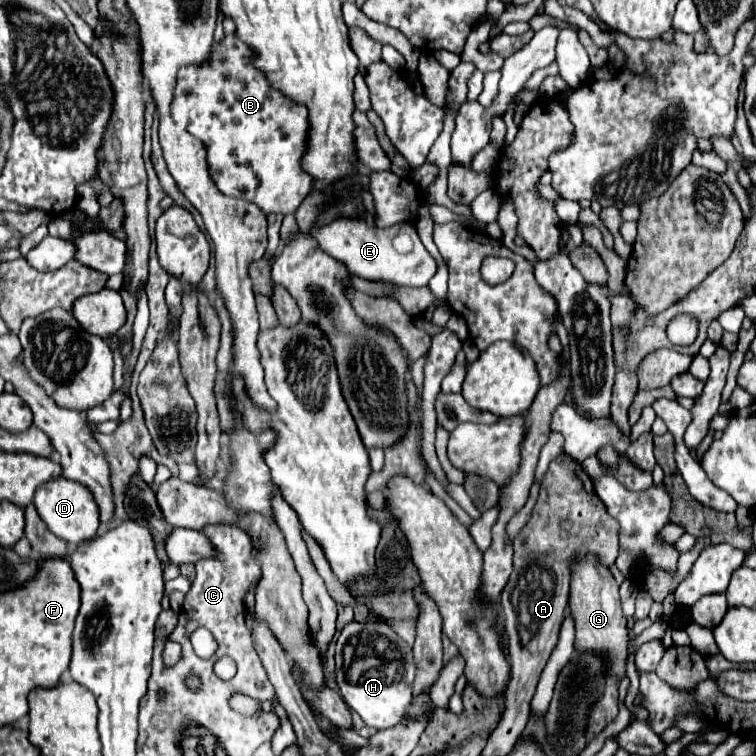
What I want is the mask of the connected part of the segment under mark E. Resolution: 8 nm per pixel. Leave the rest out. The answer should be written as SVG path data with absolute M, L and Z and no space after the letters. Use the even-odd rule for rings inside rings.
M336 216L332 222L316 226L310 230L312 238L318 242L318 246L330 254L334 260L342 262L348 272L366 278L366 280L384 280L400 286L428 286L430 278L436 272L436 260L428 254L424 244L420 242L416 230L412 224L402 224L402 226L392 226L392 228L372 228L364 218L350 218L350 216ZM396 234L408 234L414 242L414 248L408 254L400 254L394 250L392 240Z

